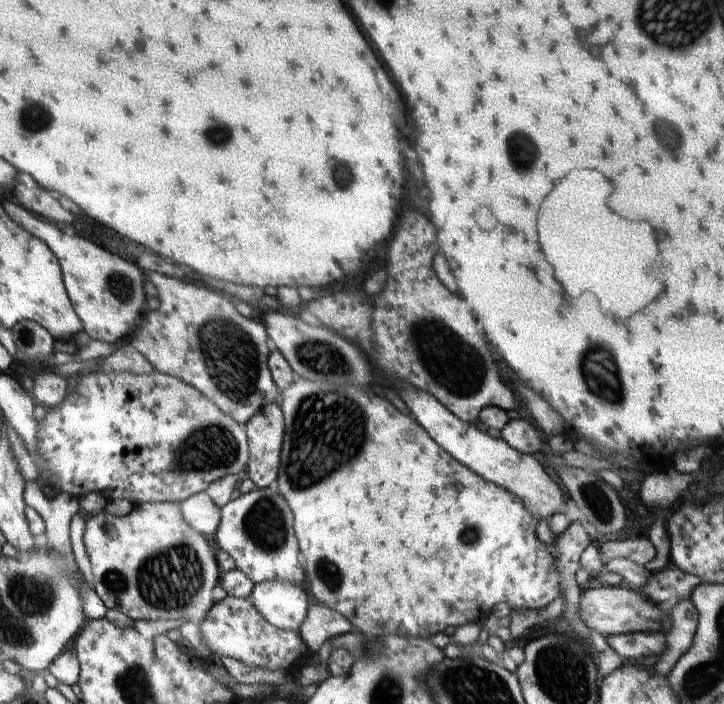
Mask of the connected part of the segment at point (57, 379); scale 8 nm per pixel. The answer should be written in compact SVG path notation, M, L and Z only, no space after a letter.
M42 370L34 375L32 378L34 381L33 394L37 404L41 404L44 407L58 406L66 394L72 383L71 380L58 376L53 370Z

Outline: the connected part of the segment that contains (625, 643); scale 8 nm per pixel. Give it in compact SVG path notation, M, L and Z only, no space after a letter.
M665 627L660 632L635 632L624 633L620 635L610 635L606 637L608 644L622 658L628 661L637 661L647 656L662 655L666 650L664 638L666 634Z

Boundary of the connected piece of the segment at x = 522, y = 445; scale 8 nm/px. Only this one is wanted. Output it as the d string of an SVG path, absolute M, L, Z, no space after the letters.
M510 419L501 430L501 439L520 454L532 455L542 449L540 432L524 419Z

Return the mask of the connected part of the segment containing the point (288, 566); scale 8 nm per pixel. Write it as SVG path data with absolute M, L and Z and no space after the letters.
M269 487L257 488L252 492L241 494L235 500L225 504L221 508L218 530L211 541L215 543L216 547L224 550L234 560L235 568L244 572L254 584L268 580L282 580L282 582L301 585L302 580L306 578L304 563L300 556L298 541L294 532L293 514L282 495Z

